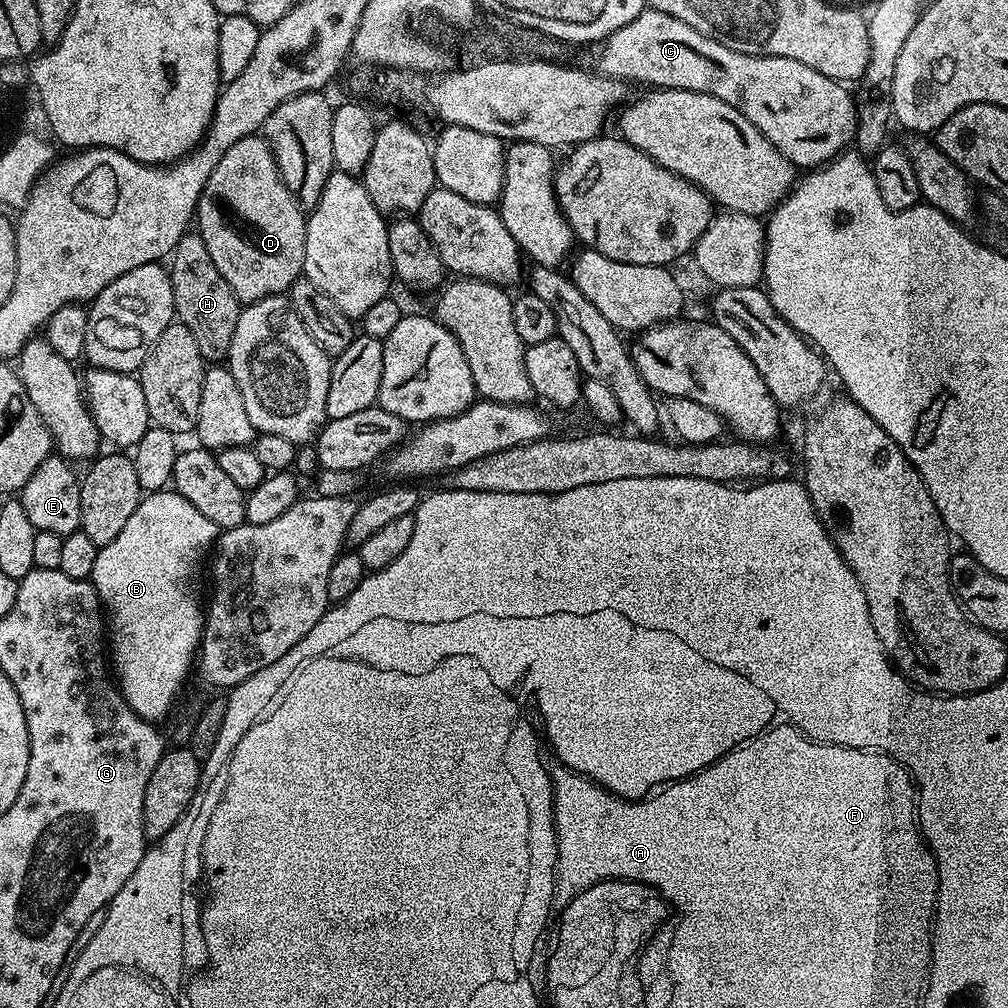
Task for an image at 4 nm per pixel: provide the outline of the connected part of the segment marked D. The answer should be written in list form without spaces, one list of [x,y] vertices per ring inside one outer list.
[[[263,135],[242,138],[242,142],[234,142],[234,146],[222,154],[222,162],[214,166],[214,174],[210,174],[202,190],[194,224],[200,227],[197,228],[198,234],[202,242],[206,242],[206,250],[210,250],[210,258],[214,258],[214,266],[218,266],[222,278],[230,282],[230,290],[234,290],[241,305],[257,304],[267,296],[287,293],[292,283],[301,279],[306,258],[306,212],[284,185],[272,149]]]

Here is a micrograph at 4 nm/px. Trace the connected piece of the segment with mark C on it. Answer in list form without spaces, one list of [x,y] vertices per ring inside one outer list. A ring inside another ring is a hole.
[[[653,8],[640,12],[634,22],[626,22],[626,26],[614,30],[599,48],[594,68],[601,76],[612,76],[633,85],[652,84],[648,86],[656,90],[681,88],[722,98],[726,106],[734,106],[738,114],[754,122],[760,133],[797,169],[815,170],[827,164],[845,151],[856,135],[856,102],[853,93],[847,92],[841,81],[826,78],[826,74],[818,74],[818,70],[802,66],[802,62],[794,62],[794,58],[751,56],[730,50],[730,46],[706,38],[706,34],[694,30],[694,26],[686,26],[686,22]]]

